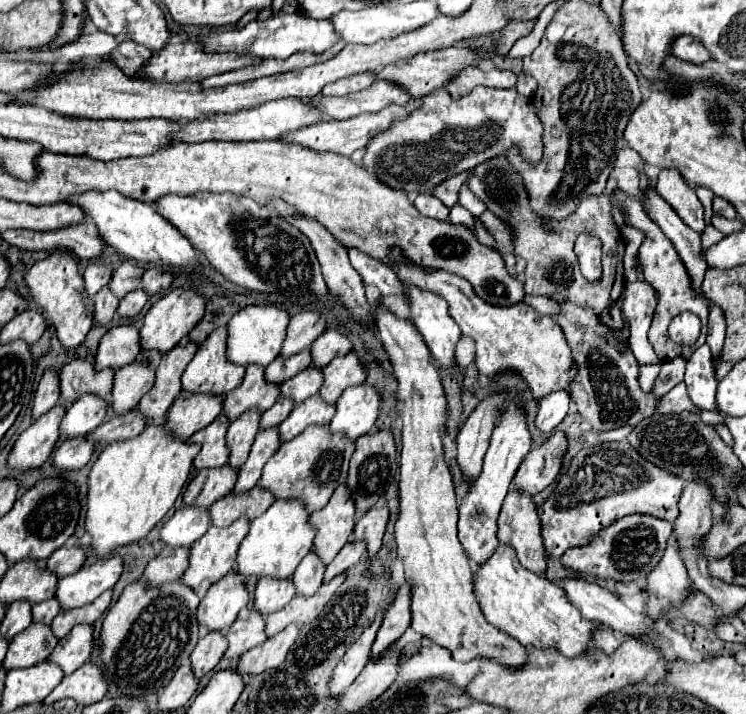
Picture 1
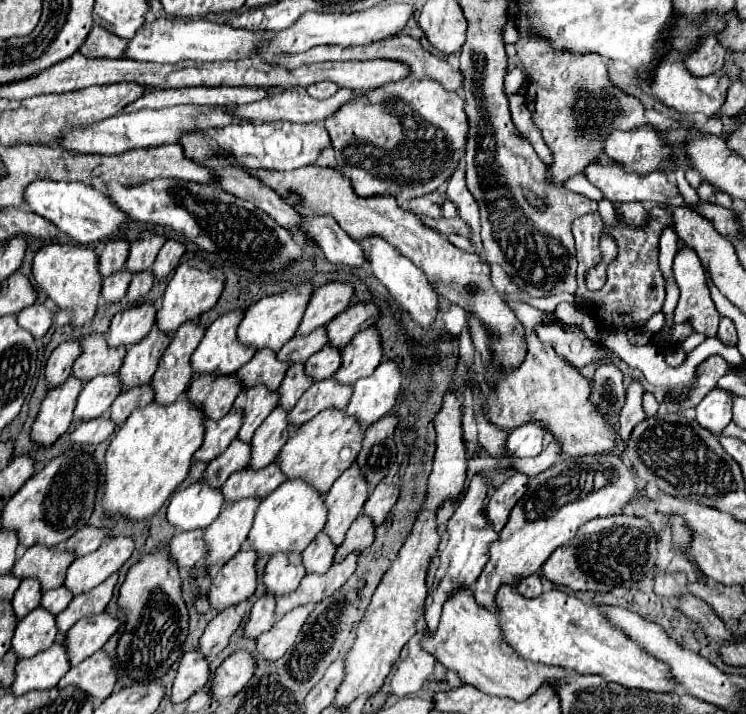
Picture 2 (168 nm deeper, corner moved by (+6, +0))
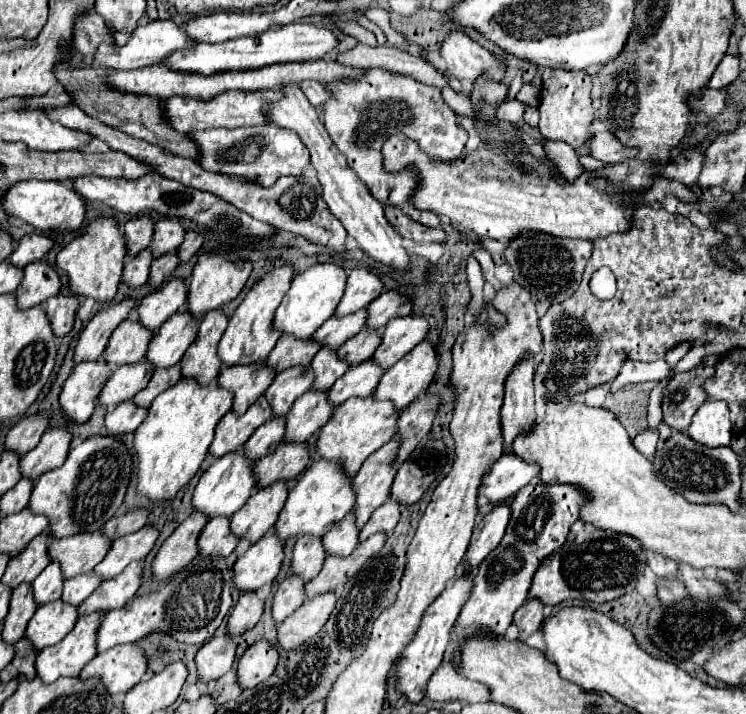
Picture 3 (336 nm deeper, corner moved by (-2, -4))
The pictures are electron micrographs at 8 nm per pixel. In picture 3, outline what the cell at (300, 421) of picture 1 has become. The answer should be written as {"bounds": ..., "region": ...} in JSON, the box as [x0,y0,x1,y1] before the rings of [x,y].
{"bounds":[327,361,383,407],"region":[[[371,361],[355,365],[345,375],[341,375],[335,385],[327,391],[327,401],[337,407],[349,397],[369,397],[375,391],[375,385],[379,383],[381,375],[383,369],[371,365]]]}

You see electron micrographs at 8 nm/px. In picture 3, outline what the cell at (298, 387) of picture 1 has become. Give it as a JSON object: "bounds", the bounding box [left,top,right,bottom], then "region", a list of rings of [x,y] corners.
{"bounds":[337,329,381,365],"region":[[[361,329],[355,337],[351,337],[349,341],[345,341],[337,349],[337,355],[343,361],[347,361],[349,365],[359,365],[359,363],[371,359],[371,353],[375,353],[379,341],[381,341],[381,335],[377,331]]]}

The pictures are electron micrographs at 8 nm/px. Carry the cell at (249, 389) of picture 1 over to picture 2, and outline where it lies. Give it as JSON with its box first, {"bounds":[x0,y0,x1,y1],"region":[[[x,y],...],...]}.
{"bounds":[237,349,291,391],"region":[[[259,349],[253,355],[253,359],[247,365],[243,365],[243,369],[239,369],[237,377],[241,379],[245,389],[253,385],[265,385],[273,391],[273,389],[279,389],[289,367],[291,365],[287,365],[287,361],[275,359],[275,351]]]}

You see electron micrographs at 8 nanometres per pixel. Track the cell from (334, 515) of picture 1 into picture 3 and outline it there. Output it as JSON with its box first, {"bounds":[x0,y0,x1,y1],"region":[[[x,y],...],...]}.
{"bounds":[351,439,399,529],"region":[[[395,439],[385,443],[379,451],[367,457],[367,461],[361,465],[359,473],[351,481],[355,491],[355,505],[351,513],[355,515],[357,529],[363,529],[371,513],[389,497],[389,489],[395,477],[391,469],[391,457],[395,457],[397,447],[399,445],[395,445]]]}

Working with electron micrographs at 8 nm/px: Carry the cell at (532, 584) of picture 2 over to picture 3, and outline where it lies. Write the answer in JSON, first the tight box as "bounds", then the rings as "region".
{"bounds":[513,599,543,641],"region":[[[529,599],[513,617],[513,623],[521,629],[521,641],[525,641],[543,623],[543,603],[539,599]]]}

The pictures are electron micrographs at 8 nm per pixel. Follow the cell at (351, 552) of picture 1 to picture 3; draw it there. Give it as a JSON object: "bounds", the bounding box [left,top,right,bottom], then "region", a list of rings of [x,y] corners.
{"bounds":[359,499,399,543],"region":[[[387,499],[379,509],[373,511],[371,519],[365,523],[365,527],[359,533],[359,543],[367,541],[373,533],[387,533],[391,535],[391,531],[395,529],[399,521],[399,503],[393,499]]]}

